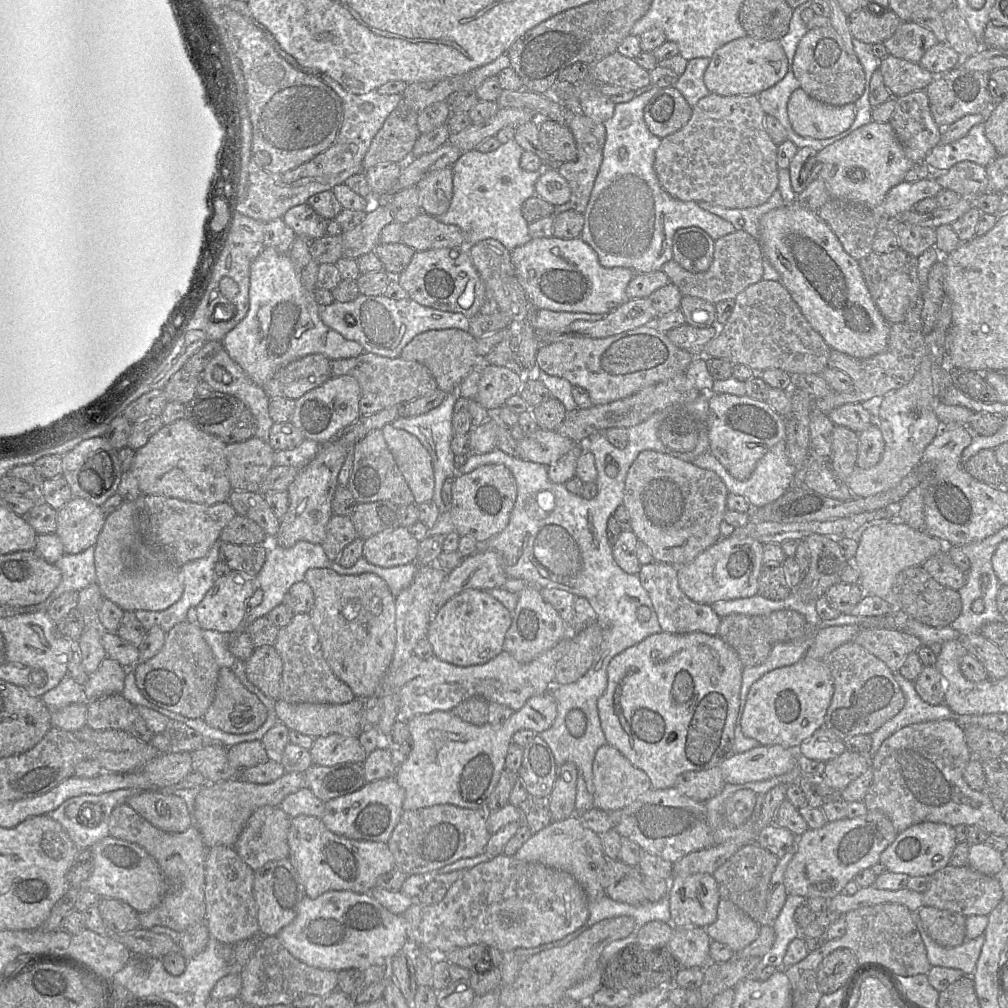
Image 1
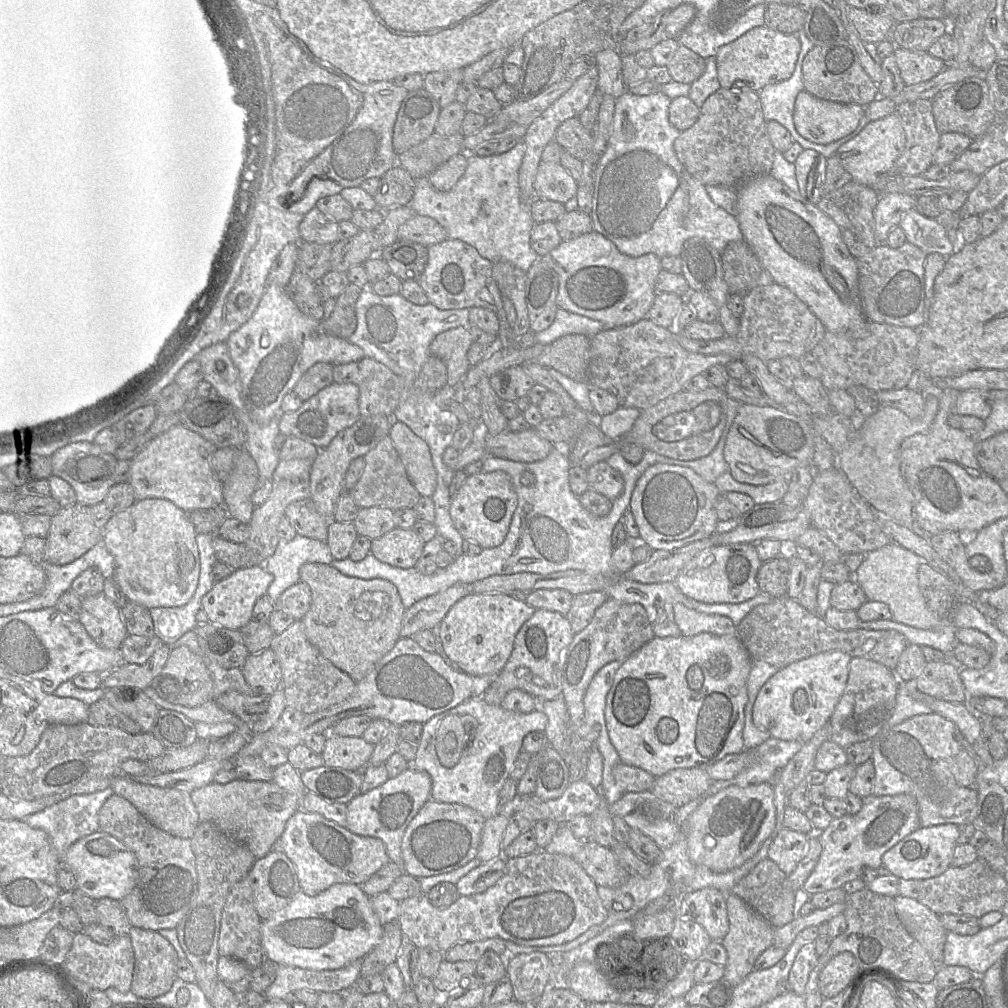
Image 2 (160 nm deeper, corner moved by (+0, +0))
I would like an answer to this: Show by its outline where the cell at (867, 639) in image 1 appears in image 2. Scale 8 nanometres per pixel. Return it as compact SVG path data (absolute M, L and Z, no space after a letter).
M788 596L775 598L770 603L753 608L736 627L736 634L753 661L764 661L779 668L819 653L838 650L849 654L851 657L863 657L876 661L894 671L902 652L909 645L905 636L895 630L862 628L847 631L836 630L829 626L823 617L809 612L797 600Z

